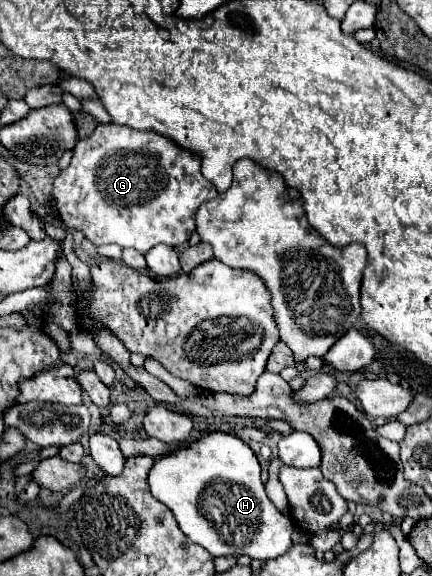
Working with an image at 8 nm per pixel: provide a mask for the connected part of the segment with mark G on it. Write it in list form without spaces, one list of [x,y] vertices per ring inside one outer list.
[[[100,124],[88,138],[78,140],[70,166],[54,180],[52,196],[66,228],[84,232],[84,236],[96,246],[118,244],[142,252],[156,244],[168,244],[172,248],[186,244],[190,234],[196,230],[196,210],[208,198],[216,198],[218,192],[200,174],[200,160],[162,134],[130,130],[120,124]]]

